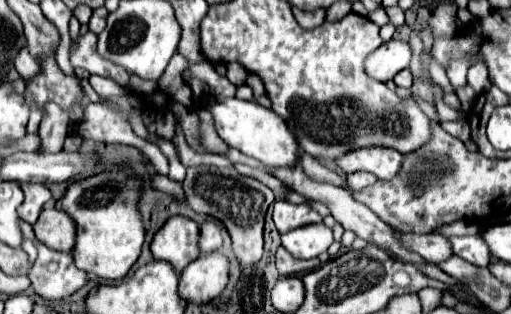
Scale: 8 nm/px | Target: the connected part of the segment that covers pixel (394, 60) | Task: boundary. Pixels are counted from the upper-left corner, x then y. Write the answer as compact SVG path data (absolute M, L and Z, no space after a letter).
M402 40L384 42L378 50L368 54L366 58L366 74L378 82L392 80L400 70L408 68L410 62L410 44Z

